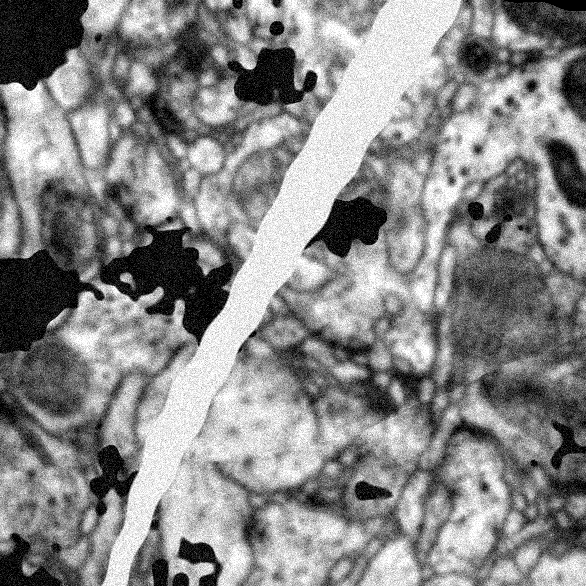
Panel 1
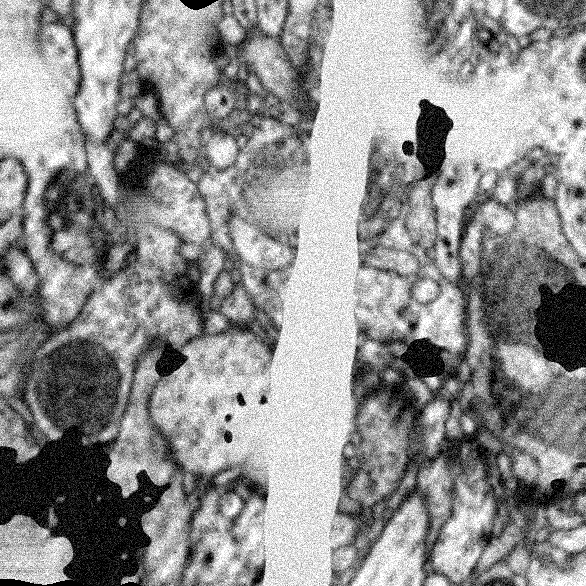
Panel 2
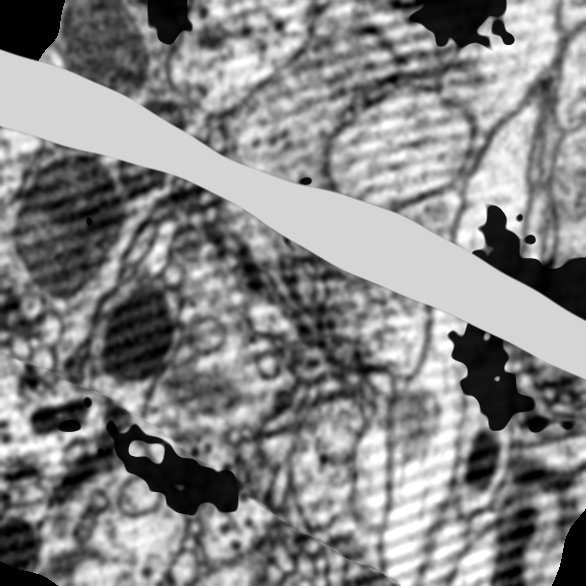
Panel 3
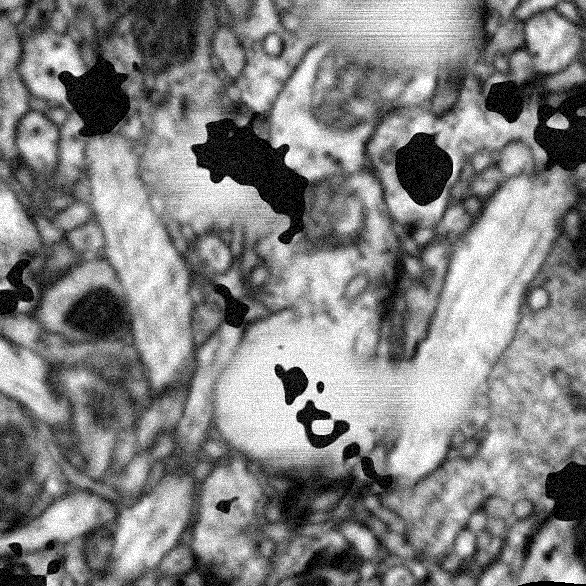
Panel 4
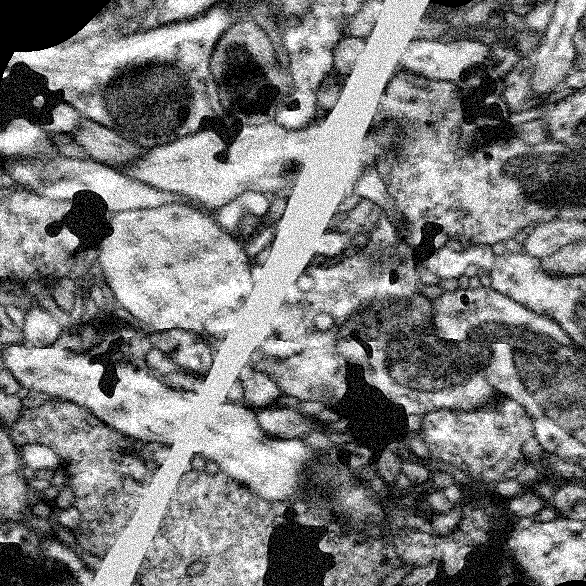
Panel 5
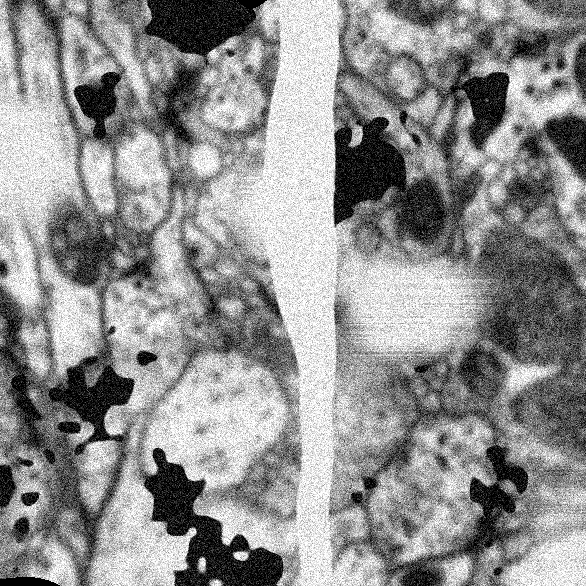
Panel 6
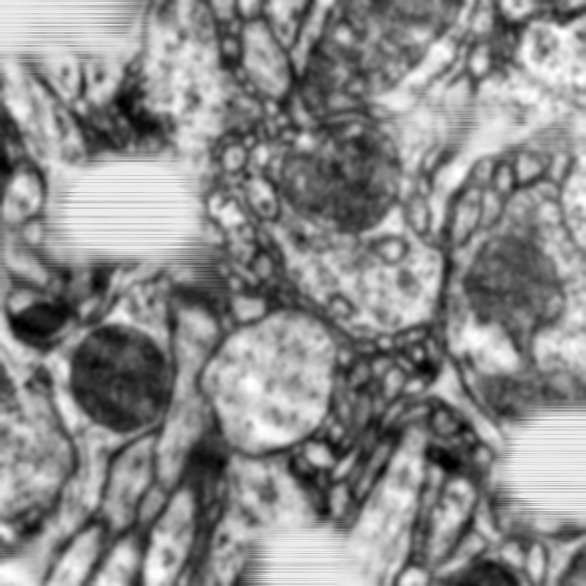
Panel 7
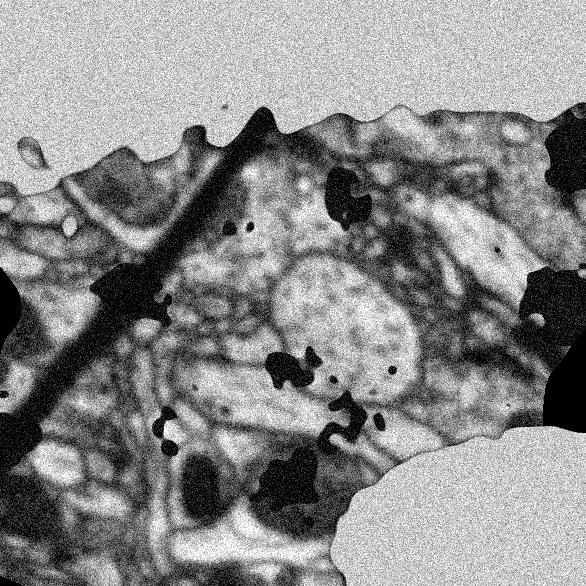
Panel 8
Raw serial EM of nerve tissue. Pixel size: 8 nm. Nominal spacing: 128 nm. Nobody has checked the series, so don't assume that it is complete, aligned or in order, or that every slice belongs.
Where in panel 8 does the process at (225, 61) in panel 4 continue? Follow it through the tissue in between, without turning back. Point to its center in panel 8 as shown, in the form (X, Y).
(5, 255)

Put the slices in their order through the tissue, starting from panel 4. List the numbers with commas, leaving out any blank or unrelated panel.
4, 5, 8, 7, 2, 1, 6, 3

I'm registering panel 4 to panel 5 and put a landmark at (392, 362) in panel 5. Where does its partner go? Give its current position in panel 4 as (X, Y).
(346, 254)

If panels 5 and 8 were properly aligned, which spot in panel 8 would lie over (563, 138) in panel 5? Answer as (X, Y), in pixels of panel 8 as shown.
(5, 369)

